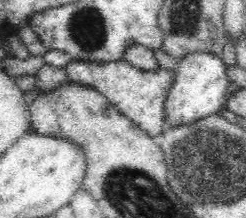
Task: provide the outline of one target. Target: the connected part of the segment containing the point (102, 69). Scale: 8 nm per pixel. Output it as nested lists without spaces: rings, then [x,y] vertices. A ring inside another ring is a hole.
[[[125,59],[120,61],[76,61],[66,65],[67,78],[76,85],[92,87],[101,93],[124,117],[130,119],[136,127],[145,131],[153,139],[166,127],[164,103],[172,84],[175,72],[161,66],[153,71],[142,71],[130,65]]]

